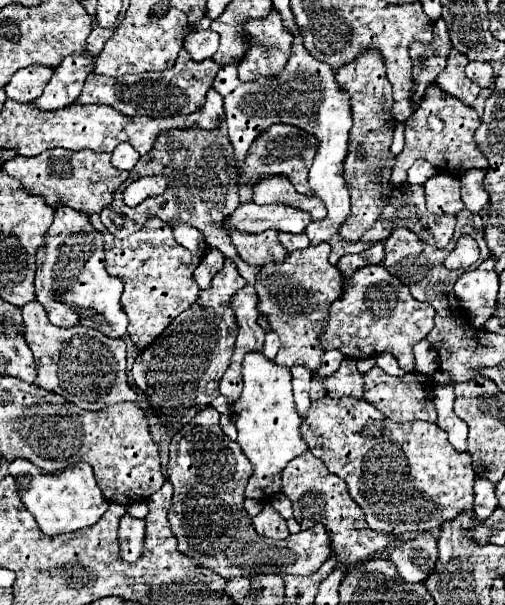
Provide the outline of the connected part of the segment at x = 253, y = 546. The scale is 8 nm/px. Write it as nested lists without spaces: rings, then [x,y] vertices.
[[[206,407],[184,425],[170,443],[166,477],[174,487],[168,521],[178,539],[178,551],[196,563],[216,571],[226,579],[250,575],[312,575],[332,555],[332,543],[324,527],[304,529],[284,541],[260,537],[244,509],[244,487],[252,475],[252,465],[240,445],[228,439],[218,427],[218,411]]]

